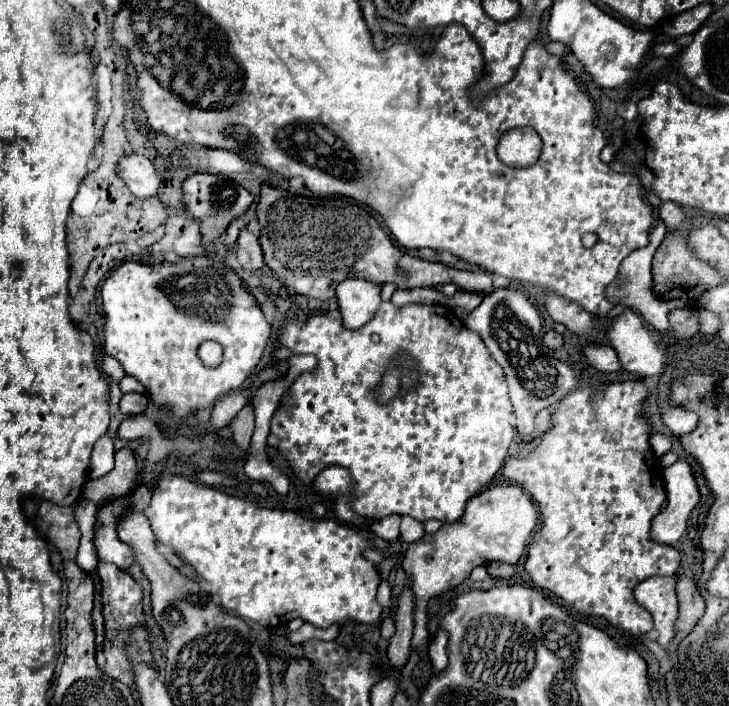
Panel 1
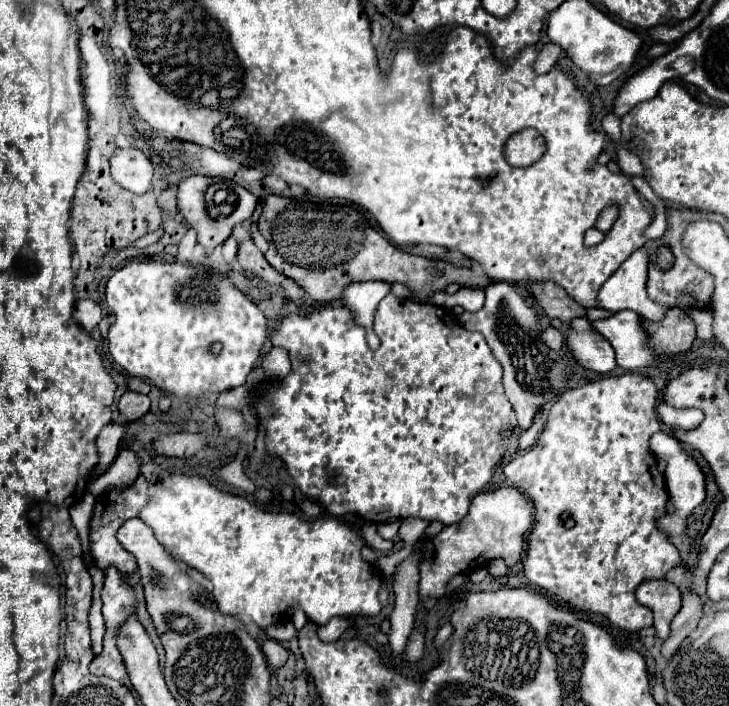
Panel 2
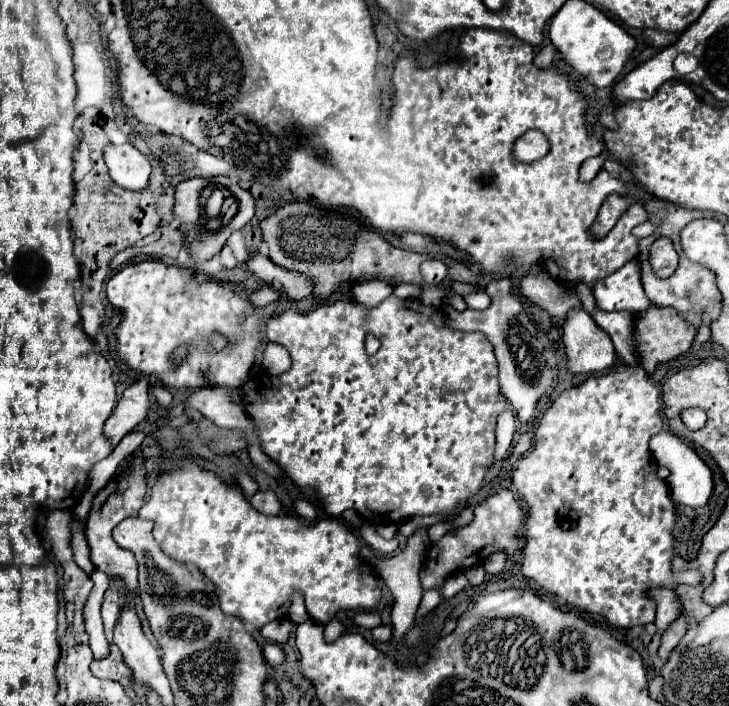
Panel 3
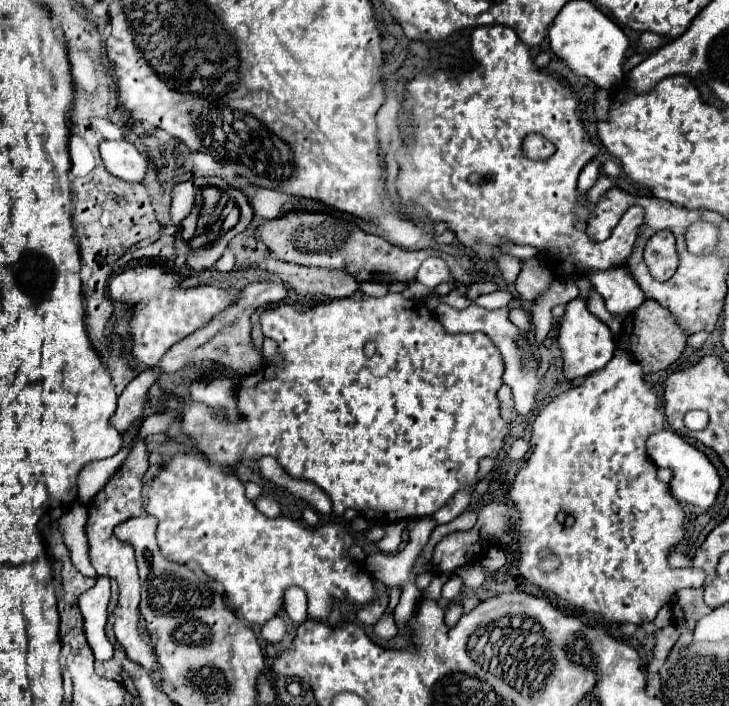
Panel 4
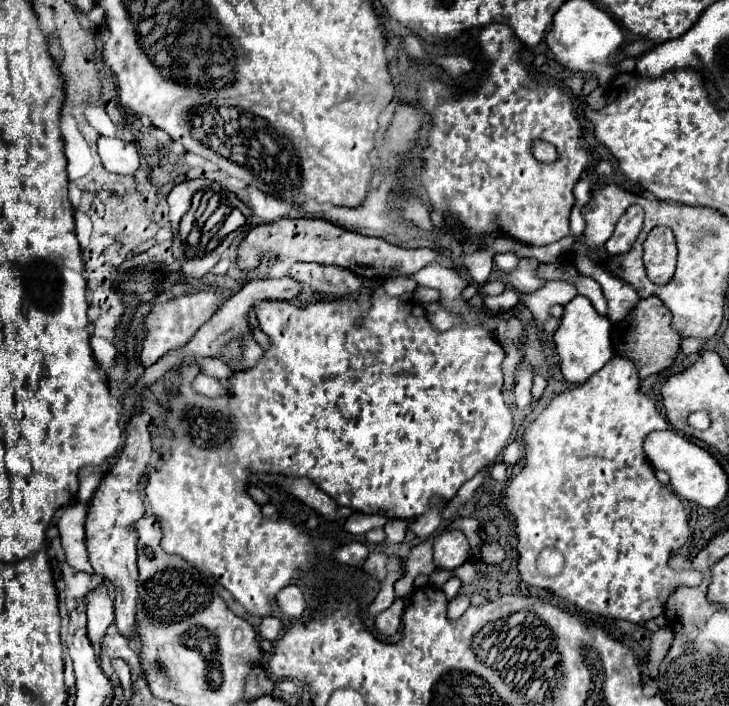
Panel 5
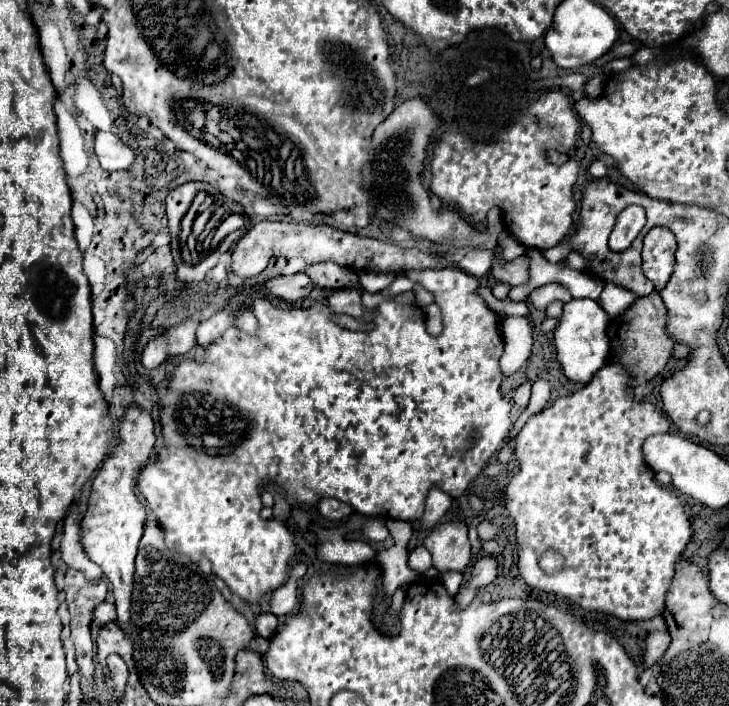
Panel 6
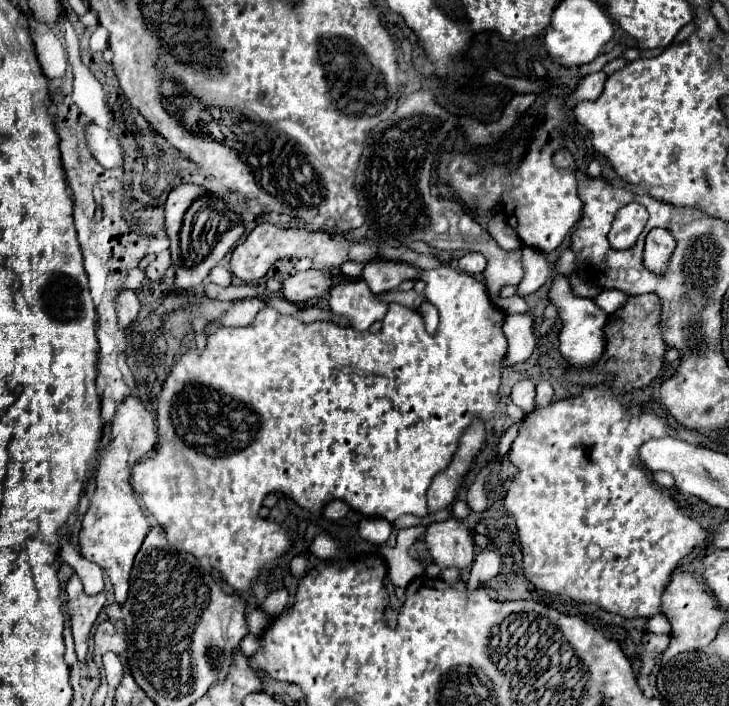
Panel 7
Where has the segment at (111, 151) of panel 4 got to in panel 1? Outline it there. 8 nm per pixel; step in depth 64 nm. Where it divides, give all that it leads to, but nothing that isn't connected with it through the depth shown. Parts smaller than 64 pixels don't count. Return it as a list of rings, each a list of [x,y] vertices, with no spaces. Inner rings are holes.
[[[126,154],[116,164],[118,176],[124,180],[128,190],[138,198],[156,196],[160,188],[160,176],[156,174],[152,162],[142,154]]]

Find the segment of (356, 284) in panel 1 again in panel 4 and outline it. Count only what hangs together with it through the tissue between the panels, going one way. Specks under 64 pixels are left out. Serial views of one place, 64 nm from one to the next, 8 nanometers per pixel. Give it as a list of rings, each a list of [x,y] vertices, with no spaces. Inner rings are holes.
[[[362,282],[360,292],[364,296],[384,296],[384,294],[388,294],[388,288],[382,282]]]

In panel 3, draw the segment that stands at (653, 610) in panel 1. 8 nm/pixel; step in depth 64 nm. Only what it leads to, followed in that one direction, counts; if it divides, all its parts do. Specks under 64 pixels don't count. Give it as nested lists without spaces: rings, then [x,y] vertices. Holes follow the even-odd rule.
[[[656,588],[656,590],[652,590],[650,594],[652,594],[652,598],[654,598],[656,604],[658,604],[654,624],[658,626],[660,632],[664,632],[664,630],[680,616],[680,602],[676,600],[676,592],[674,592],[674,590]]]

